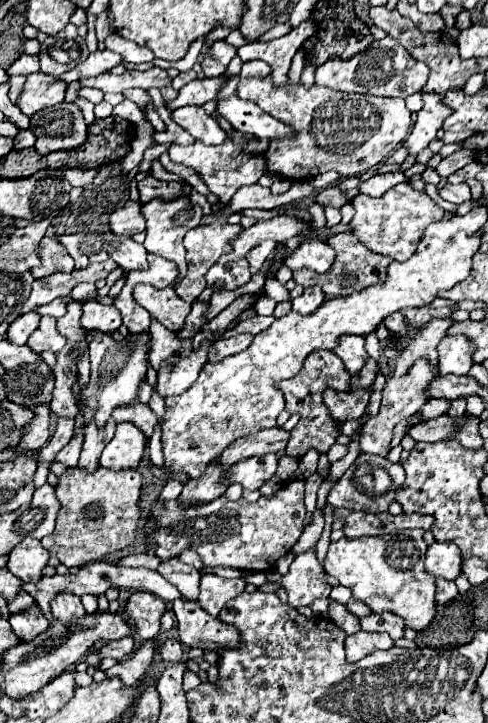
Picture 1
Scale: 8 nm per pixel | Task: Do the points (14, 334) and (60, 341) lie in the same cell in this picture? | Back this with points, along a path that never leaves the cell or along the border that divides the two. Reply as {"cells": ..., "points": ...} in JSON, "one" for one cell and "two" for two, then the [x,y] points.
{"cells":"two","points":[[28,345],[29,336],[31,336],[31,334],[39,327],[40,317]]}

